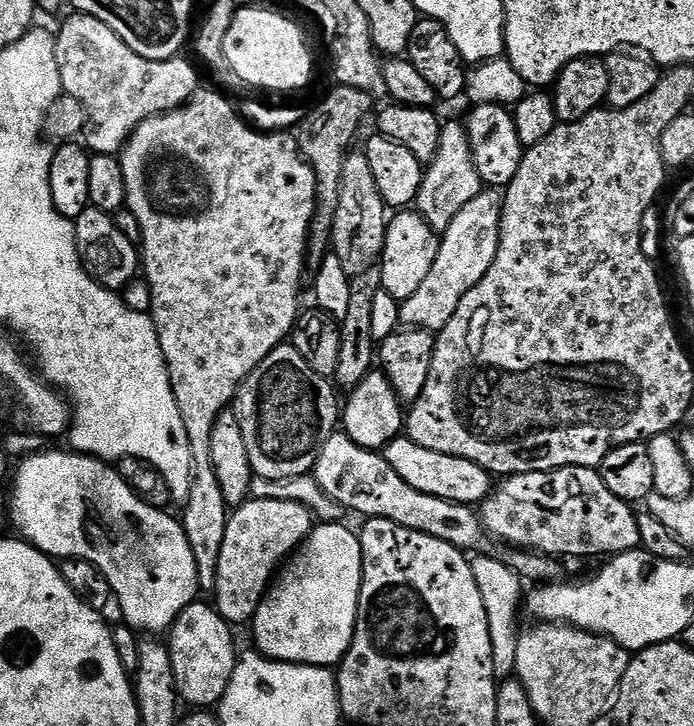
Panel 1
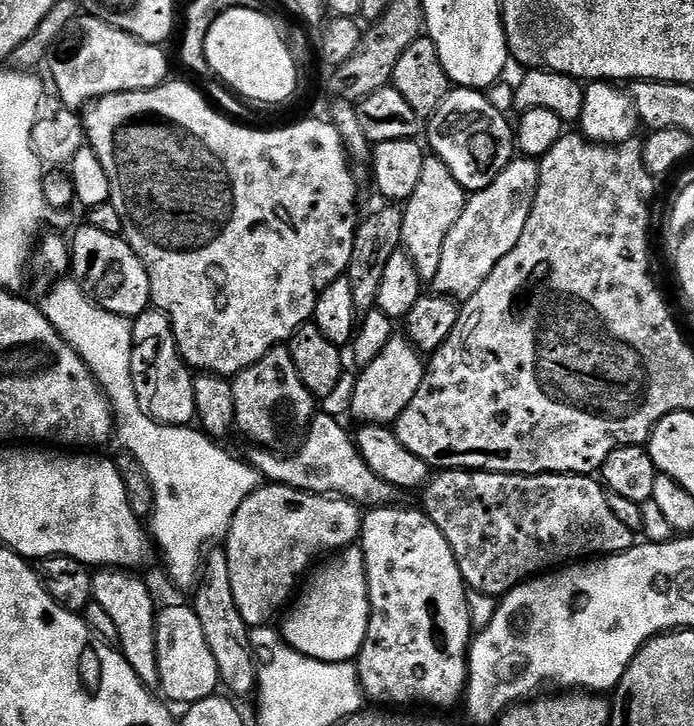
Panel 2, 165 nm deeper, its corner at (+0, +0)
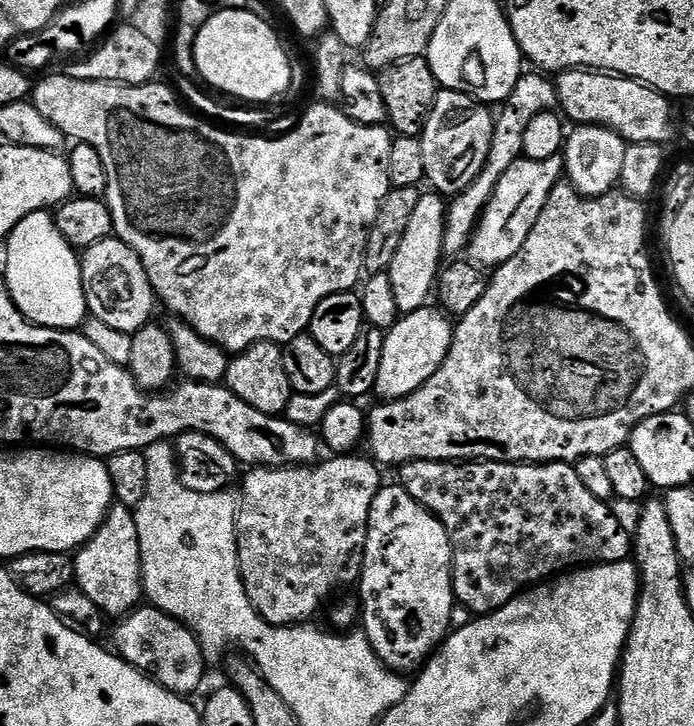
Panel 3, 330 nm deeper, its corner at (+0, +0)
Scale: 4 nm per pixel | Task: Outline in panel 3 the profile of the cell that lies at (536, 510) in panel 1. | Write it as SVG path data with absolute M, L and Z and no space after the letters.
M415 460L399 469L399 483L419 502L427 512L434 513L442 522L446 534L452 543L452 592L456 596L456 604L466 607L473 614L496 612L509 604L521 592L569 570L575 570L593 564L613 564L629 559L634 552L634 540L629 532L618 526L618 518L614 518L611 507L605 501L594 498L586 486L582 486L582 478L578 478L575 467L571 463L563 464L499 464L493 460L483 462L441 462L438 460Z

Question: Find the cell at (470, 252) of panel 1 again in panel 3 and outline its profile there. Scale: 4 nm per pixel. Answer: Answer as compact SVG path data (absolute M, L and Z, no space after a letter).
M563 155L545 160L521 158L507 165L486 210L480 215L476 233L468 244L467 255L471 263L485 270L495 270L514 258L518 250L522 250L522 242L530 238L530 230L534 230L534 222L538 222L538 214L542 214L542 206L546 206L550 190L561 183L563 176Z

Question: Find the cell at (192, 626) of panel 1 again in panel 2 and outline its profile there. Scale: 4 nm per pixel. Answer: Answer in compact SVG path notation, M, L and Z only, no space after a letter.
M172 604L169 608L159 609L156 617L156 657L160 675L159 691L165 692L163 695L173 705L197 704L217 695L221 687L218 662L214 662L214 653L206 643L206 634L202 630L202 622L198 622L195 607L183 608L180 604Z

